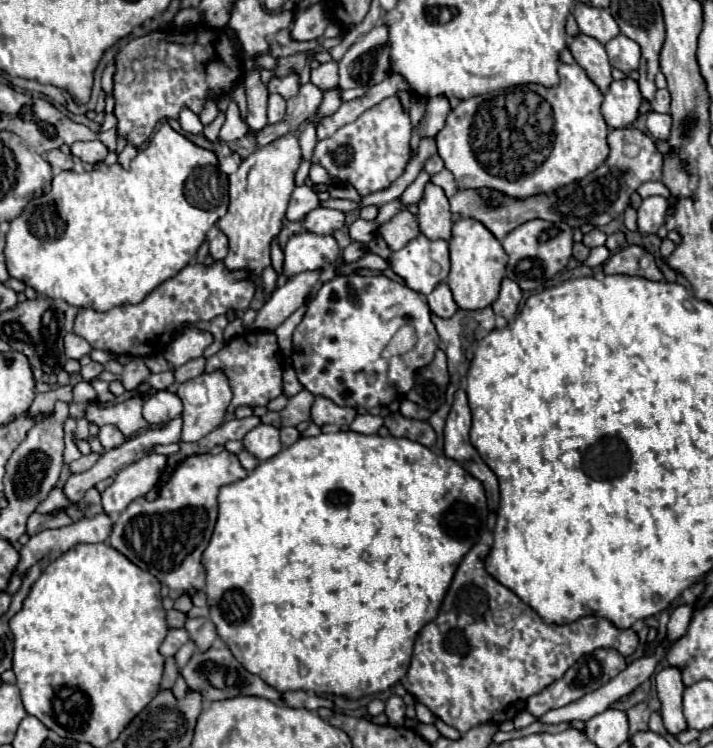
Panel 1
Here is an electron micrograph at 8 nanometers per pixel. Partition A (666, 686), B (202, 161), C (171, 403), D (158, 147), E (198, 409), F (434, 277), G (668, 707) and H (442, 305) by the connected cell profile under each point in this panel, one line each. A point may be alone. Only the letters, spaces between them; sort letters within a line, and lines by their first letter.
A G
B D
C
E
F
H

